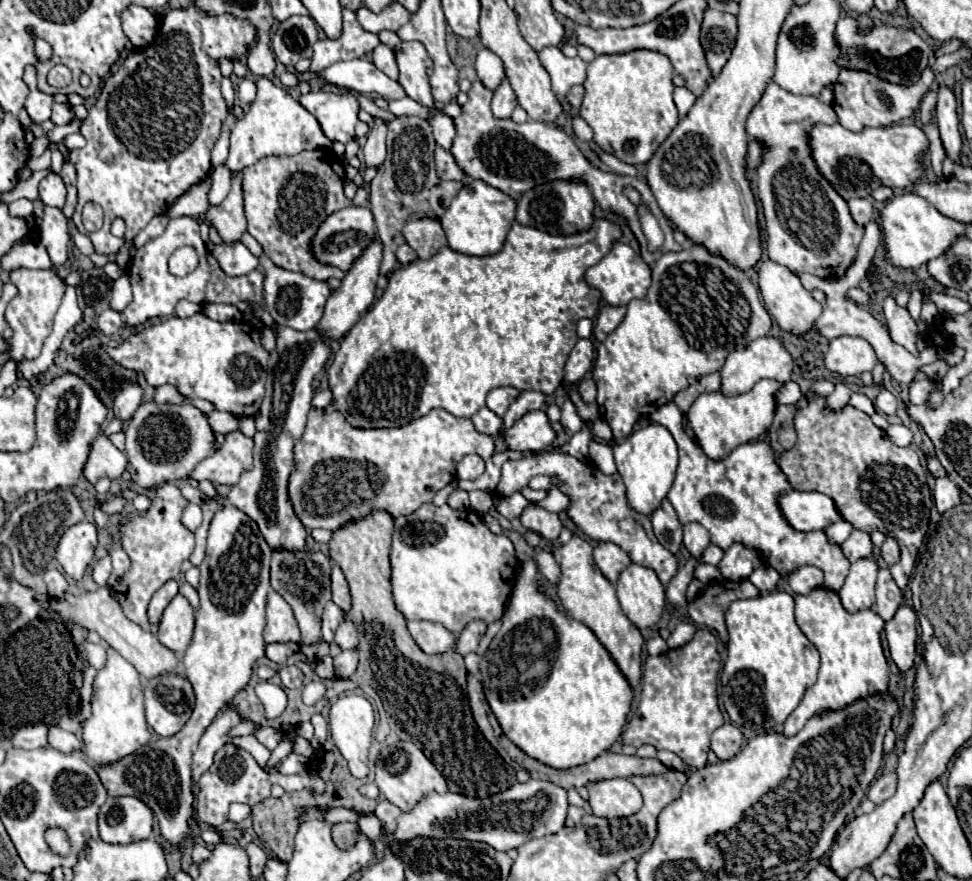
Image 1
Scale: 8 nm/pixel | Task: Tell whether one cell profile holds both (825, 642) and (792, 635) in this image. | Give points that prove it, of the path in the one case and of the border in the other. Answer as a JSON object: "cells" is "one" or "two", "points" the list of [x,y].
{"cells":"two","points":[[788,716],[800,704],[806,690],[816,683],[821,662],[818,650],[804,636],[804,633],[796,624],[794,614],[795,600],[793,596]]}

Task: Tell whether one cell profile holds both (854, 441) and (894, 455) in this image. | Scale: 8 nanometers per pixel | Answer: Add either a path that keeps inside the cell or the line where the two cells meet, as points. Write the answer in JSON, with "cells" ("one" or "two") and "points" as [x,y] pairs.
{"cells":"one","points":[[874,451]]}

